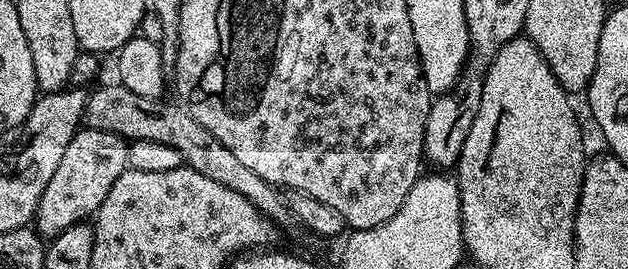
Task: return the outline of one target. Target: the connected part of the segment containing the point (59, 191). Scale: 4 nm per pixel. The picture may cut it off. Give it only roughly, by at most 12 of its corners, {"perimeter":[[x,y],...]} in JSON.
{"perimeter":[[80,128],[33,225],[44,238],[94,218],[127,170],[128,142]]}

